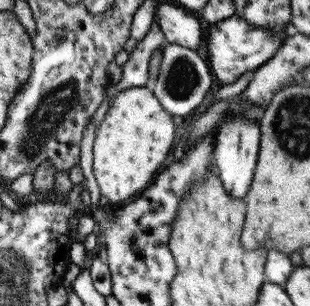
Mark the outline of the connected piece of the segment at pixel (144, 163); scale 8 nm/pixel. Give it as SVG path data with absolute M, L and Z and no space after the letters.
M150 86L118 91L99 123L94 139L93 167L100 195L116 206L135 199L151 185L175 139L173 116L160 104Z

